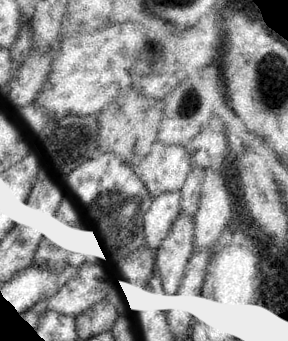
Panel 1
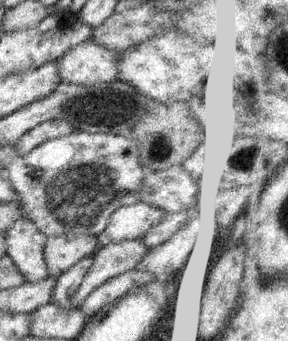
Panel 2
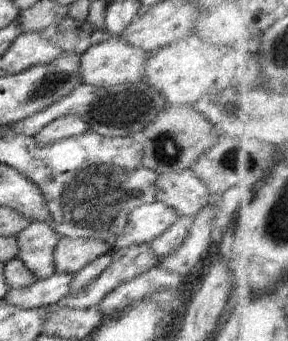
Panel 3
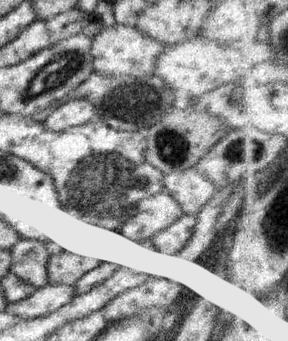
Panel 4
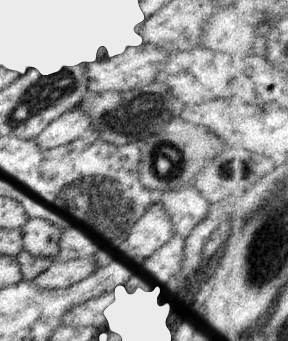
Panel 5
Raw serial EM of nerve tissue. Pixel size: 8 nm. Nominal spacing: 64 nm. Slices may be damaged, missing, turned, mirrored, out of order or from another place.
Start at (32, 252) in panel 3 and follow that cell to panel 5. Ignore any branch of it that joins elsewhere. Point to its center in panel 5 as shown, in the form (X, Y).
(40, 238)

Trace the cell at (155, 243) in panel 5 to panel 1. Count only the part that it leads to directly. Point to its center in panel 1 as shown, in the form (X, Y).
(164, 210)

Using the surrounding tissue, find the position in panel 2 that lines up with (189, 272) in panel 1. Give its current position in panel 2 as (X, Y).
(108, 282)

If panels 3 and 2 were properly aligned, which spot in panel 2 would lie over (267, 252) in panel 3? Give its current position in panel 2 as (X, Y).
(274, 253)

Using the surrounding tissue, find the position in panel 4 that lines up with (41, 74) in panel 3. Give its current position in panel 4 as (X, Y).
(46, 63)

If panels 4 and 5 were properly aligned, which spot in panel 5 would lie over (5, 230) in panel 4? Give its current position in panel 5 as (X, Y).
(17, 209)

